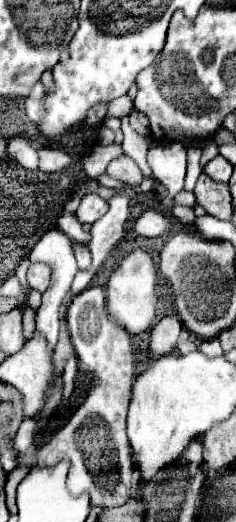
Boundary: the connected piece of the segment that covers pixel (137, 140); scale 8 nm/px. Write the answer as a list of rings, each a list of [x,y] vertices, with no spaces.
[[[123,116],[121,118],[121,130],[123,130],[123,136],[125,136],[125,140],[123,140],[123,152],[129,156],[129,158],[133,158],[139,166],[141,166],[141,172],[145,174],[145,176],[151,176],[153,178],[153,174],[151,174],[151,170],[149,170],[149,166],[147,166],[147,160],[145,160],[145,154],[147,154],[147,148],[149,148],[149,140],[147,140],[147,136],[141,136],[141,134],[137,134],[131,126],[129,126],[129,118],[127,116]]]

